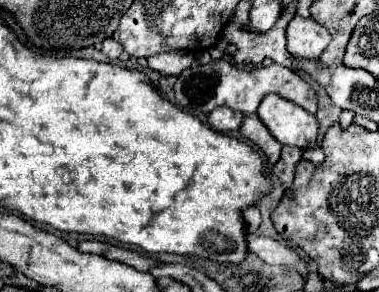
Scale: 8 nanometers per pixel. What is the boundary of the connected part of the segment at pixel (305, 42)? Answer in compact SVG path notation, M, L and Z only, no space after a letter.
M295 16L287 26L287 50L295 58L319 60L329 42L331 34L327 32L327 28L313 18Z

